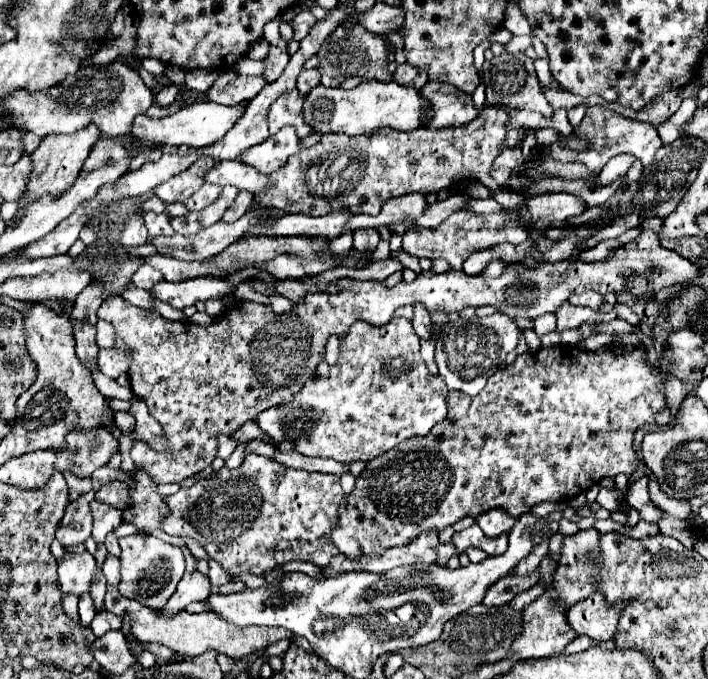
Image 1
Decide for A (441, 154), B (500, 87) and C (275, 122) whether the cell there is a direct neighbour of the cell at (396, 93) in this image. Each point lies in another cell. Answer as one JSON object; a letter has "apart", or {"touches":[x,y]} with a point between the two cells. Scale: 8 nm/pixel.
{"A":{"touches":[374,130]},"B":"apart","C":{"touches":[303,115]}}

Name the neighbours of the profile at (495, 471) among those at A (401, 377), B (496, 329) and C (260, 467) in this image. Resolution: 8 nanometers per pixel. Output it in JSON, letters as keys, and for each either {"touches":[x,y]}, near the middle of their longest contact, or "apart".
{"A":{"touches":[415,435]},"B":{"touches":[479,392]},"C":{"touches":[336,525]}}

